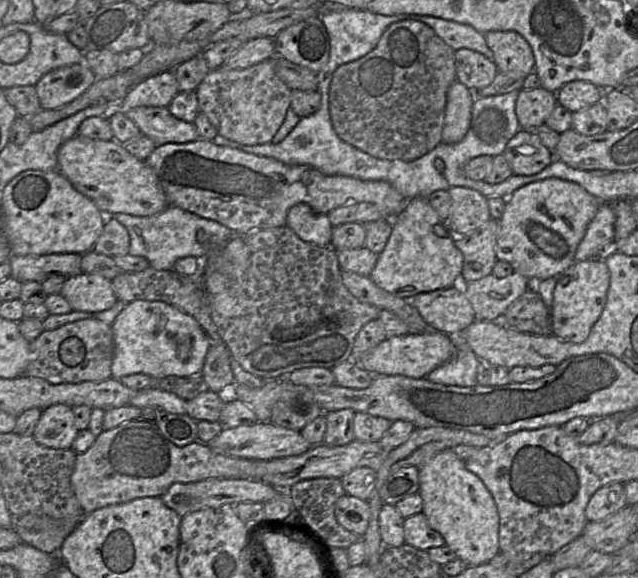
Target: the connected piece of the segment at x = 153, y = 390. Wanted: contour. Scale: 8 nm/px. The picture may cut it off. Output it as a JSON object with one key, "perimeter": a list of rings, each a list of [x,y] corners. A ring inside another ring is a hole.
{"perimeter":[[[148,387],[138,390],[130,400],[129,405],[139,408],[151,407],[155,410],[164,410],[173,414],[185,414],[186,402],[172,392],[157,387]]]}

